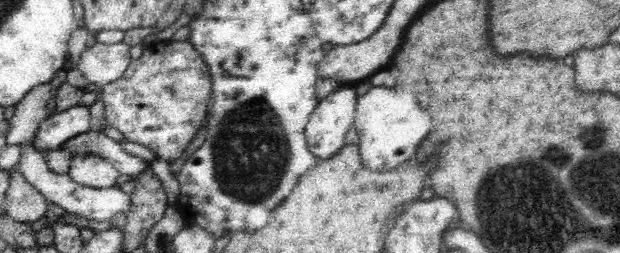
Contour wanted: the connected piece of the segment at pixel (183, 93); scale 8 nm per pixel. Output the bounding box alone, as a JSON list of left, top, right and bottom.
[103,41,212,163]

